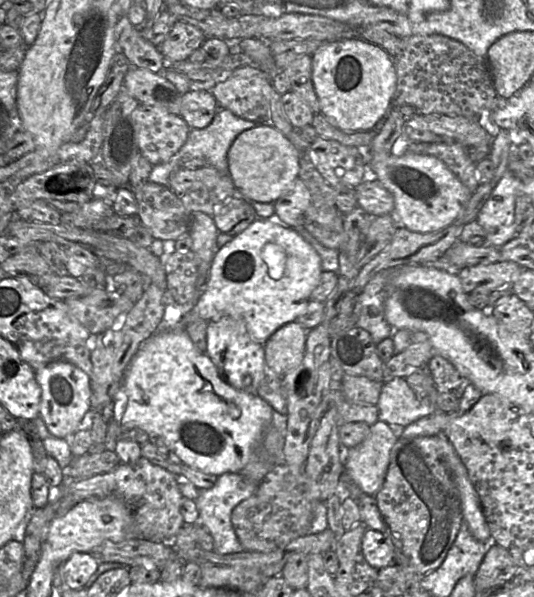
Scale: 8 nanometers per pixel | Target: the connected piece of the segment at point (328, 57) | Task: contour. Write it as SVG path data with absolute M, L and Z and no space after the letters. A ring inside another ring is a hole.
M362 38L329 42L312 55L312 83L320 112L345 131L370 131L391 108L396 91L396 68L380 46Z

